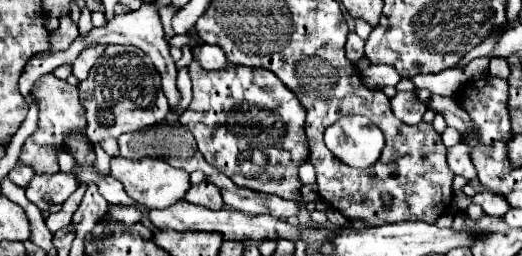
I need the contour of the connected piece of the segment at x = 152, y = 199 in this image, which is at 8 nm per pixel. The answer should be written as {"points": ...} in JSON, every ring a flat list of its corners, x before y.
{"points":[[112,157,110,161,110,175,124,185,128,197,132,197,138,205,146,209,164,209,174,205,178,199,184,199,186,191,190,189,190,175,184,169,176,169,164,159,140,159,130,161,124,157]]}

